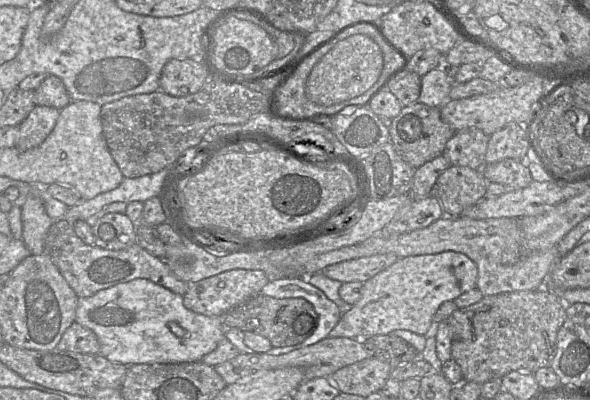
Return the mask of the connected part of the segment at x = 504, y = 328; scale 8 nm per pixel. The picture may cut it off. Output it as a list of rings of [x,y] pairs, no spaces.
[[[547,289],[506,292],[483,298],[466,308],[456,309],[447,319],[451,328],[451,356],[459,365],[464,381],[483,384],[500,380],[511,371],[535,372],[550,367],[556,354],[557,334],[566,319],[566,304]]]

